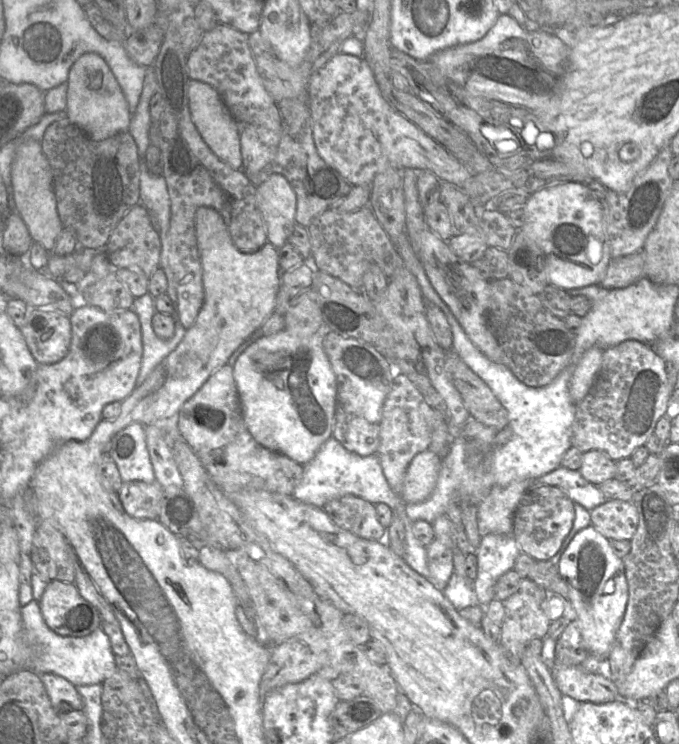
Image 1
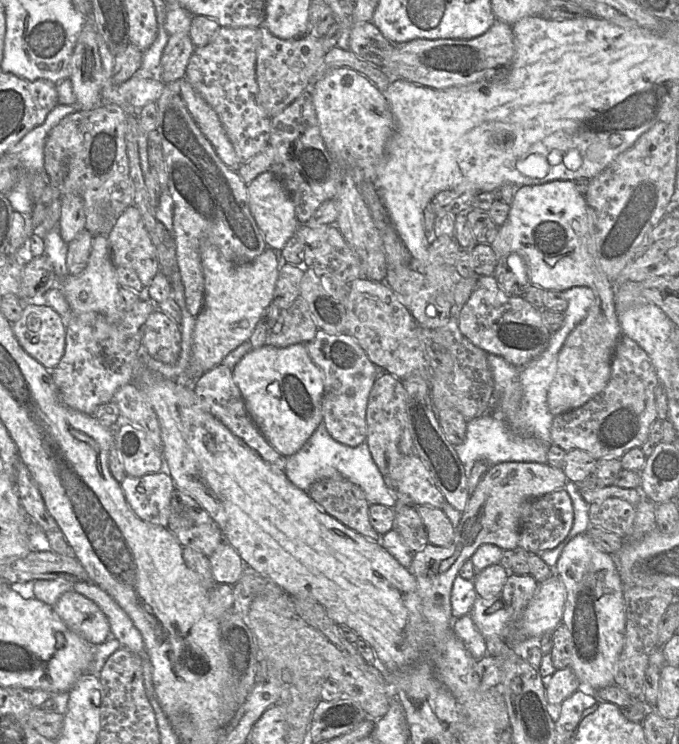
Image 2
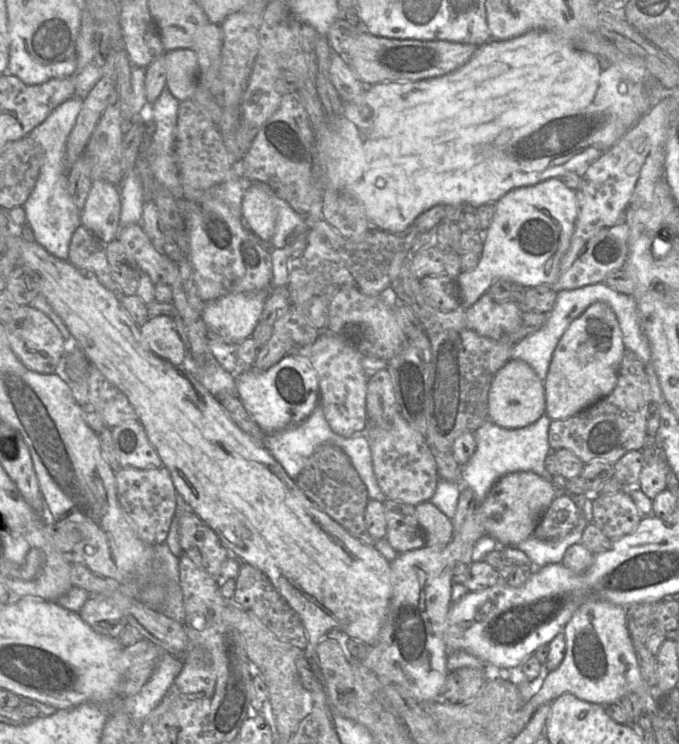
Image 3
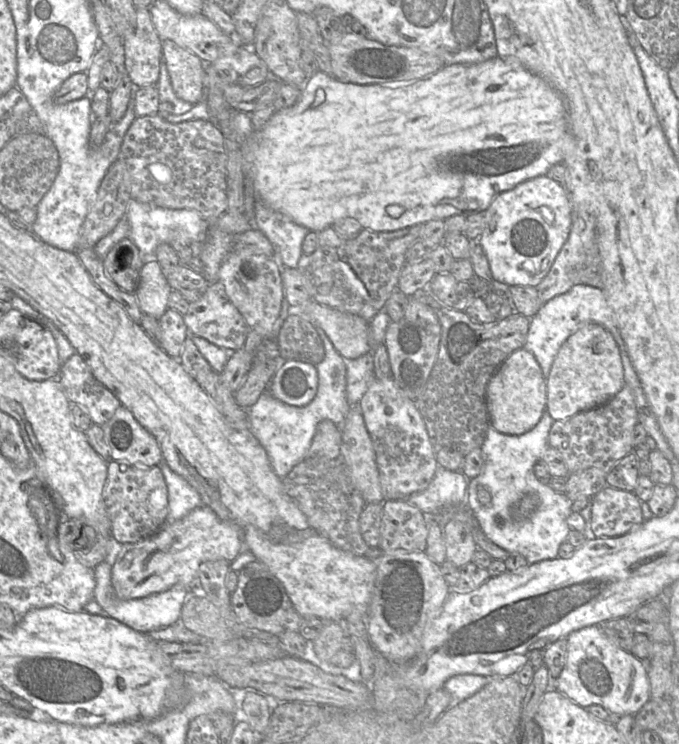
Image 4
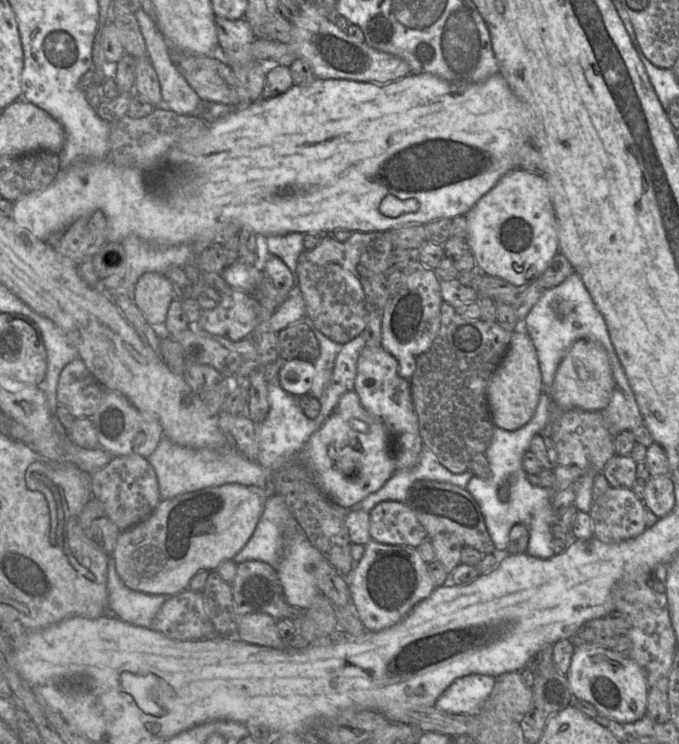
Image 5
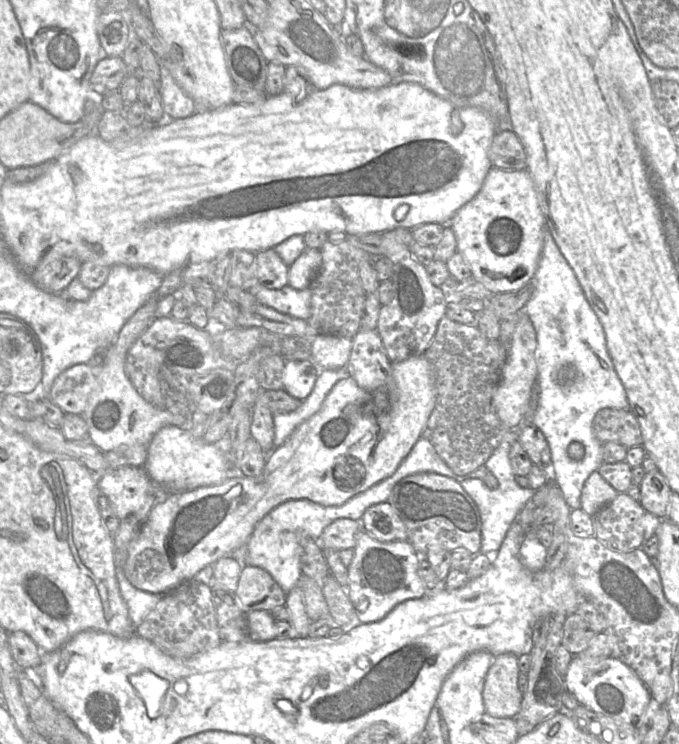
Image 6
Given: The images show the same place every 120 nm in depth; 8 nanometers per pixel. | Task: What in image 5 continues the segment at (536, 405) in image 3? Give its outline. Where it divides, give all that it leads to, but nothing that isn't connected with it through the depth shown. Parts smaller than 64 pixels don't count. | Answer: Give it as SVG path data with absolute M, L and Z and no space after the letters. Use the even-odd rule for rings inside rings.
M519 328L514 331L508 350L488 384L487 397L494 425L506 431L525 426L533 417L542 392L543 383L535 346L530 336Z

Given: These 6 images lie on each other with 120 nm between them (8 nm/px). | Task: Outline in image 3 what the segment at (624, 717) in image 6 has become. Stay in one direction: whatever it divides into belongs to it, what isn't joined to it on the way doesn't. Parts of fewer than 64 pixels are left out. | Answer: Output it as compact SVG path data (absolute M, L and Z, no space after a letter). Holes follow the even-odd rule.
M589 599L585 601L573 614L571 619L568 621L568 623L565 625L563 629L563 633L566 639L566 653L565 657L560 664L560 666L555 670L551 672L546 672L543 675L543 678L538 681L535 684L535 693L531 695L529 705L532 705L536 709L538 709L541 705L545 703L551 703L553 700L561 696L563 693L570 693L574 696L576 696L578 699L589 702L589 703L594 703L594 704L600 704L600 705L610 705L610 704L617 704L619 703L619 700L625 696L626 694L629 693L635 693L637 694L641 699L642 699L642 710L643 713L644 711L647 711L649 714L652 714L657 710L657 701L653 699L651 695L651 688L648 686L646 681L643 679L640 671L640 667L638 665L634 649L632 646L632 641L631 637L628 631L628 627L626 624L626 611L625 608L622 606L618 606L615 604L612 604L608 601L604 600L596 600L596 599Z

